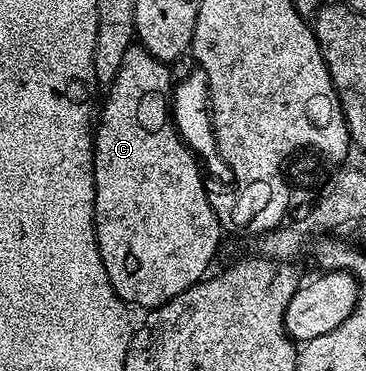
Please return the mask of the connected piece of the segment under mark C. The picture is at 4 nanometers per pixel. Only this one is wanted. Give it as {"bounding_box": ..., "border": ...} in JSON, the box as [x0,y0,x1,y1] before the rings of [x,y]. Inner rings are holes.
{"bounding_box":[92,45,224,309],"border":[[[141,45],[130,47],[128,53],[124,53],[124,61],[120,61],[120,73],[116,73],[116,81],[112,81],[112,85],[105,92],[106,104],[103,107],[101,104],[100,114],[97,116],[96,126],[92,131],[94,144],[94,236],[98,242],[100,261],[108,273],[108,281],[119,299],[127,305],[135,303],[138,307],[146,307],[145,309],[159,307],[161,303],[166,303],[172,297],[184,293],[184,289],[188,289],[193,283],[202,282],[204,276],[211,270],[211,268],[209,269],[210,262],[213,261],[214,254],[218,251],[218,242],[224,238],[222,224],[218,222],[216,213],[210,204],[208,190],[206,191],[205,185],[202,184],[202,179],[204,180],[203,168],[195,154],[182,142],[182,138],[174,126],[174,121],[171,119],[171,92],[172,80],[169,66],[161,63],[156,57],[152,57],[152,53],[145,51]]]}

